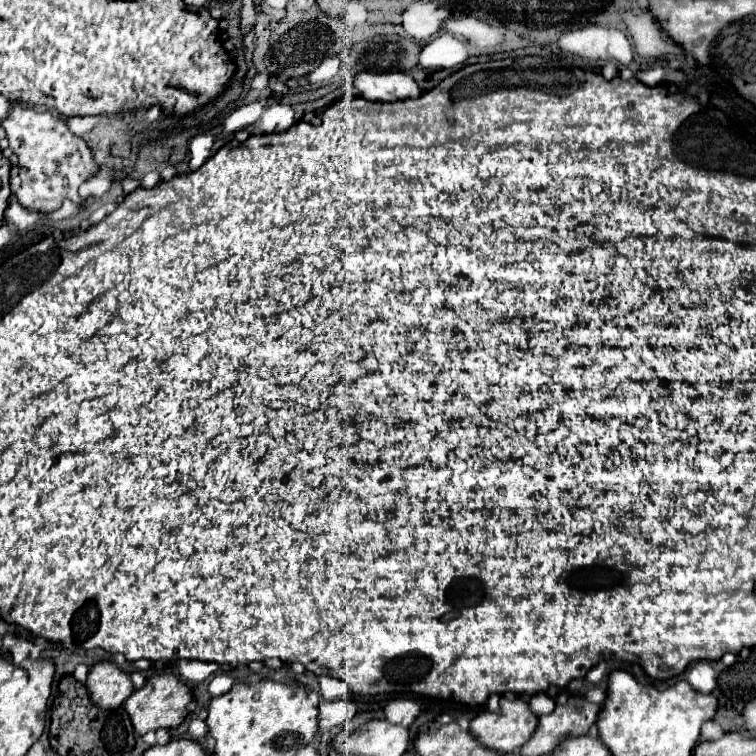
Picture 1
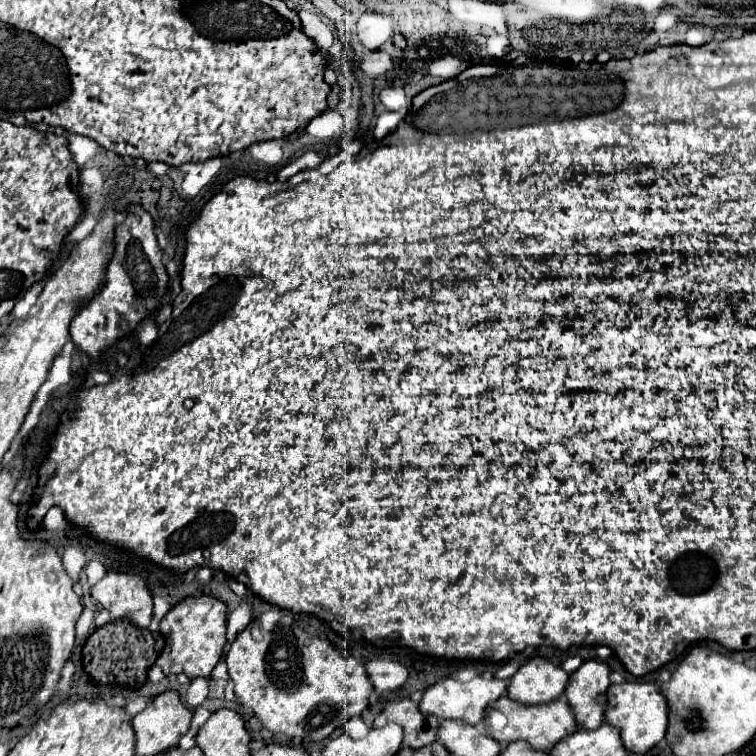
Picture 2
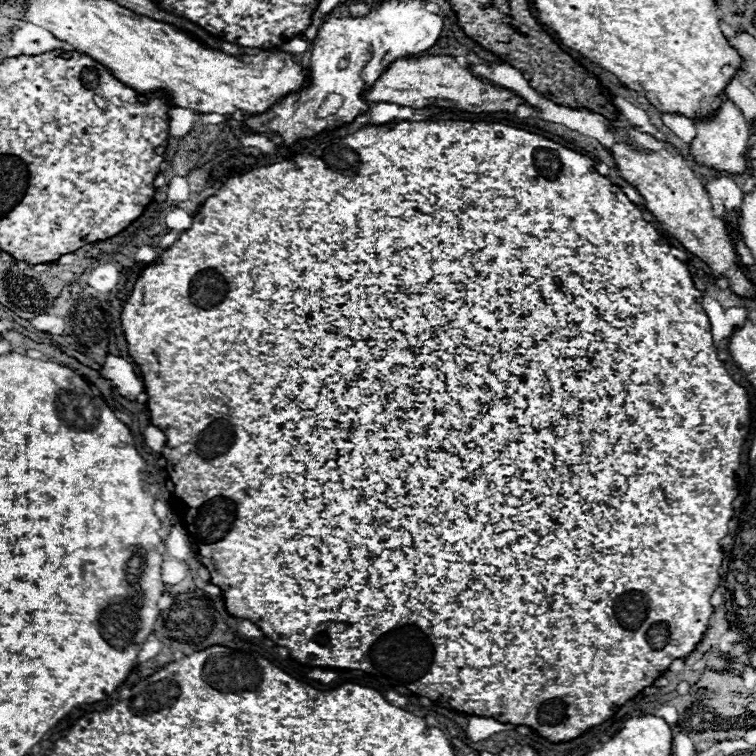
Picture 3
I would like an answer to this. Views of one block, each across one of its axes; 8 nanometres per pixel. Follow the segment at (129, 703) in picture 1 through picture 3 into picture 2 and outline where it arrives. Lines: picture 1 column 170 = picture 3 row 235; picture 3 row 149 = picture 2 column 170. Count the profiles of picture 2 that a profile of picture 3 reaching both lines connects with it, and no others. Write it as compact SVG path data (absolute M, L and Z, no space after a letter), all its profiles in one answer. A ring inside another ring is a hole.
M206 594L184 598L160 622L160 632L166 636L166 646L160 652L156 664L162 668L166 676L180 674L182 668L188 678L210 676L226 644L226 628L228 628L226 602Z

